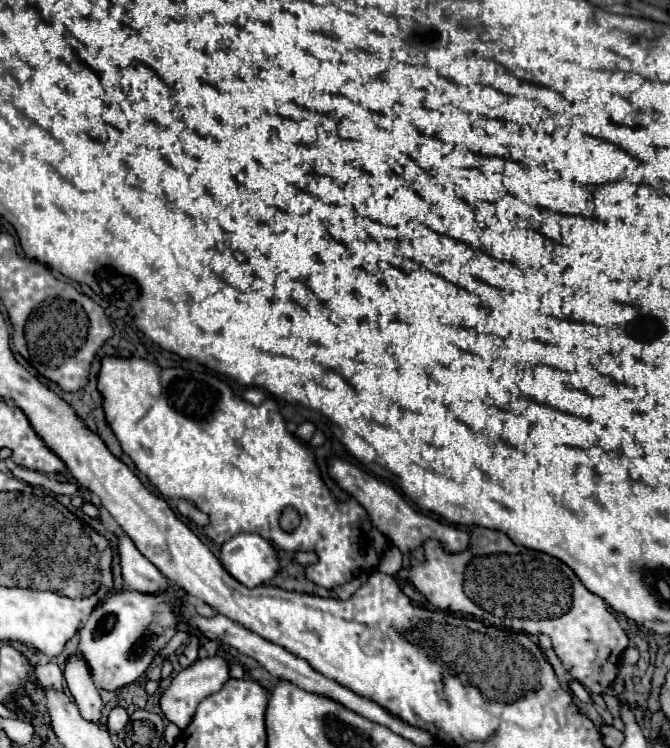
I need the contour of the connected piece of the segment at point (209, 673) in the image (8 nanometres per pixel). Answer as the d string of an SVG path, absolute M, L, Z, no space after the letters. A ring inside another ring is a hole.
M220 656L204 658L204 660L194 662L192 666L180 670L178 674L174 674L170 686L162 692L162 696L160 696L160 710L162 710L162 714L164 714L170 722L174 722L178 728L186 728L188 722L192 720L194 712L196 712L198 702L200 702L202 698L218 692L228 678L230 678L230 676L228 676L226 660L220 658Z

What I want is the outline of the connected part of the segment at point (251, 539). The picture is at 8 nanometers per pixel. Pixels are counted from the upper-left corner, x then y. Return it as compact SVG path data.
M242 532L222 544L220 562L240 584L254 588L278 572L278 558L274 546L260 534Z

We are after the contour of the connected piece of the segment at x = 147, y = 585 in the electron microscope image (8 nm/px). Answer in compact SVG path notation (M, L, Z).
M126 534L118 538L118 554L120 554L122 576L128 590L136 590L142 594L160 594L168 590L170 582L148 558L140 554L140 550Z

